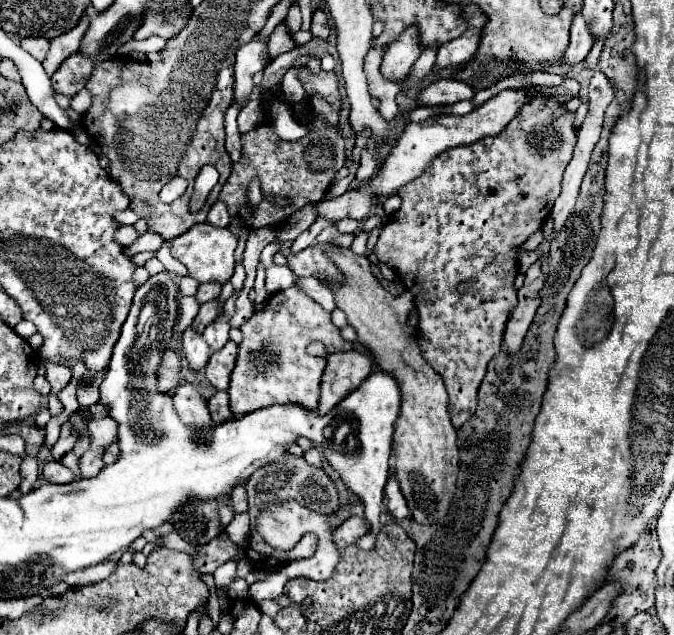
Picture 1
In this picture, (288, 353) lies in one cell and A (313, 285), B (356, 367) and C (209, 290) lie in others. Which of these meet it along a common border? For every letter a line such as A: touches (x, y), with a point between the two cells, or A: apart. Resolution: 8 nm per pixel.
A: touches (313, 299)
B: touches (320, 382)
C: apart

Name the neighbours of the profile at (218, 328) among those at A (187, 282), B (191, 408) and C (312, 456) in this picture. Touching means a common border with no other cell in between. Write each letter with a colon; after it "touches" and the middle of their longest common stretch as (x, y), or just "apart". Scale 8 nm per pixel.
A: apart
B: apart
C: apart

